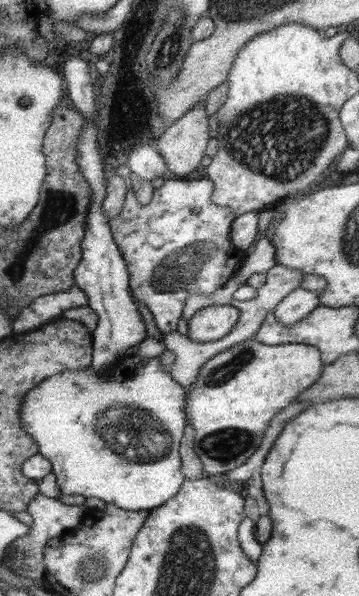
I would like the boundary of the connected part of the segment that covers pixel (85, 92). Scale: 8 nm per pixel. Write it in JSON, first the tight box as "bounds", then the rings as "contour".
{"bounds":[64,57,95,118],"contour":[[[71,57],[64,64],[65,80],[69,82],[69,98],[73,104],[89,118],[95,112],[95,94],[93,94],[93,78],[89,72],[87,62],[78,57]]]}

